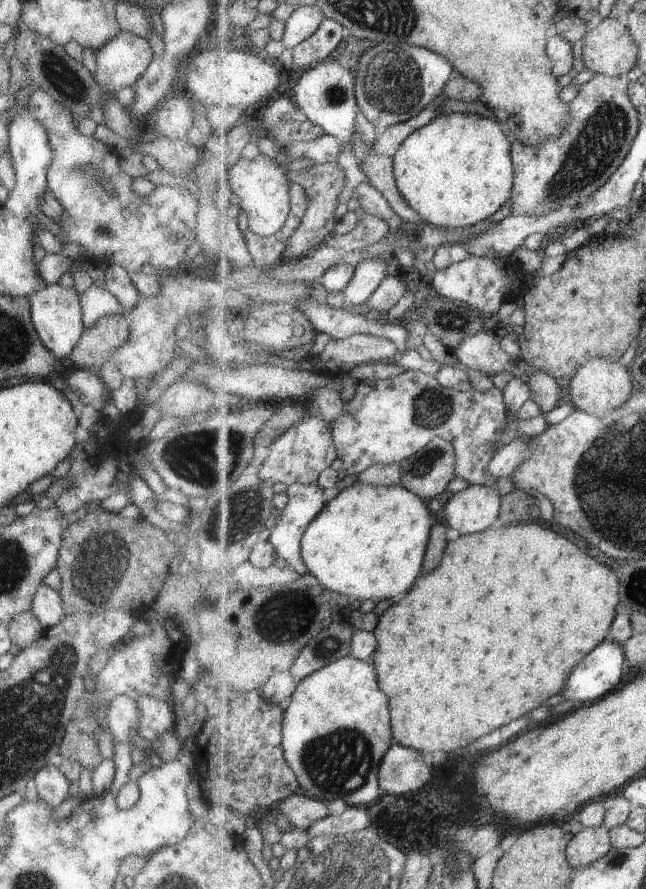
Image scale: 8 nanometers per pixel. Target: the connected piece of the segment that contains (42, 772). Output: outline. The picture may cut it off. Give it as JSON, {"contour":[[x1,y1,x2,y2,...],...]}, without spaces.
{"contour":[[55,762,43,766,31,778,30,786,35,788,37,796,50,807,55,808,64,800,69,783,59,772]]}

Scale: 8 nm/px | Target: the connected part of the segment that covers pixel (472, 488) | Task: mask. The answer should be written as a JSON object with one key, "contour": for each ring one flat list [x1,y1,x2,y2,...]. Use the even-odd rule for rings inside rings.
{"contour":[[469,485,463,491,449,494,444,506,449,527,468,535,498,525,502,498,496,486,487,485]]}

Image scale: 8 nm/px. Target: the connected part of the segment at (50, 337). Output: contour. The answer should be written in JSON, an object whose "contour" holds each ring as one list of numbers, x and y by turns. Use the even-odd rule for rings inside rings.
{"contour":[[55,282,44,284,39,290,30,294,27,300,30,321,41,344,56,360,65,358,76,345,84,329,81,320,79,294,73,288,61,287]]}

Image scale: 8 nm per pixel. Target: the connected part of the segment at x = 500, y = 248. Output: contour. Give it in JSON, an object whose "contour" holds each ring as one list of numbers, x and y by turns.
{"contour":[[560,208,553,213,549,213,547,216,511,214,502,221,491,225,484,233,476,237,466,238,462,244,465,245,465,248,467,248,471,255,497,260,504,256,511,257,515,250,525,244,525,240,527,240,531,234,537,234,537,232,539,232,544,235,551,232,560,232,565,224,571,223,577,224,578,226,581,224,581,222,575,218,575,210,573,210,573,208]]}

